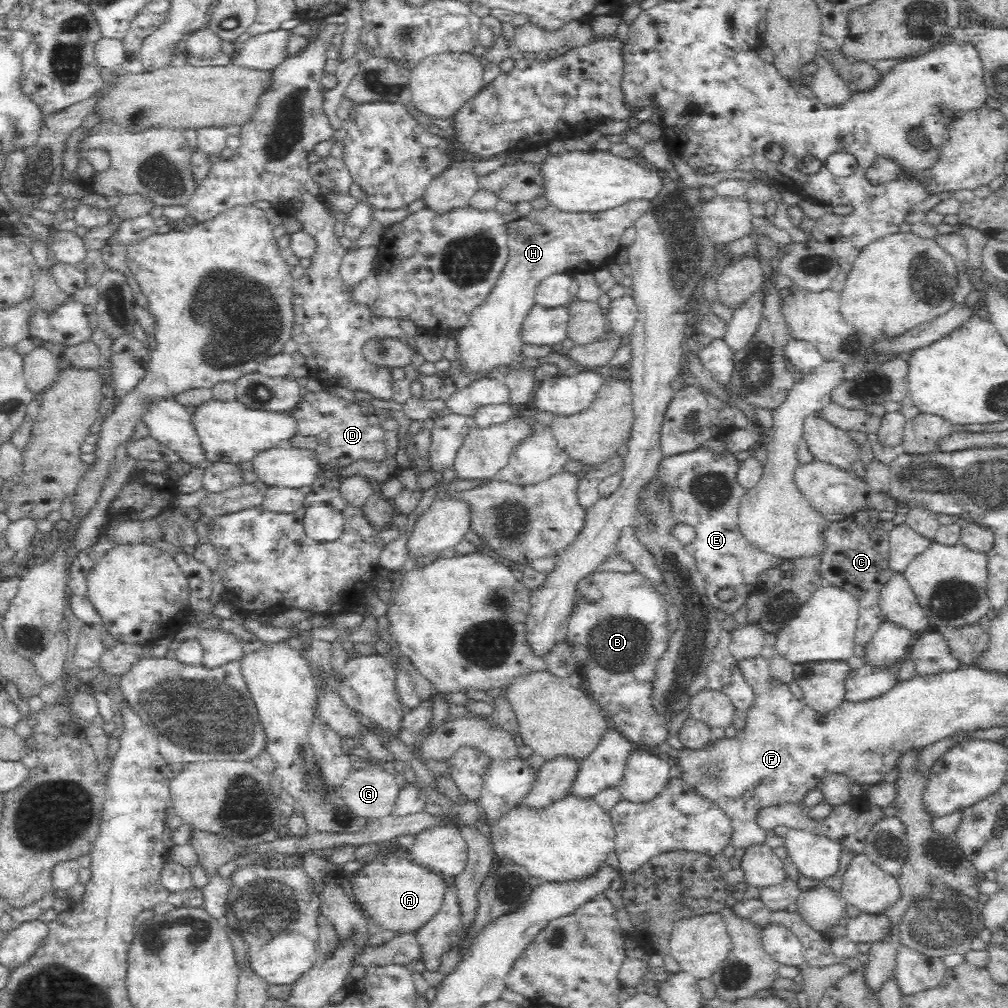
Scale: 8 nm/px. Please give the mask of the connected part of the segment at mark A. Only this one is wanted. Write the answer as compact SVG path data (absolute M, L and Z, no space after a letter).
M400 854L364 861L351 869L350 878L354 903L373 927L412 935L438 912L449 883L442 875Z

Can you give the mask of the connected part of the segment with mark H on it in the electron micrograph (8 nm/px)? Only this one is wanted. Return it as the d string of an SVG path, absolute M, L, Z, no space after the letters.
M628 200L620 206L610 208L604 212L565 212L554 207L551 203L540 210L532 208L526 216L520 216L514 222L506 224L507 246L509 256L506 265L488 298L474 311L471 312L466 326L460 330L459 354L462 367L472 370L488 370L500 364L508 364L513 361L520 361L524 357L520 356L523 346L520 341L520 324L528 314L534 302L534 294L541 281L555 273L594 273L596 270L606 266L609 260L615 258L622 248L621 237L626 229L632 227L651 208L650 200Z

